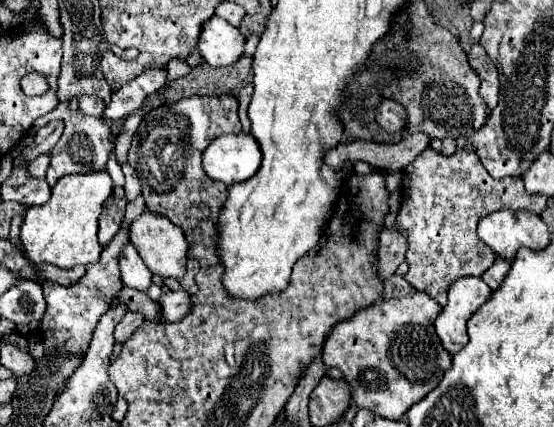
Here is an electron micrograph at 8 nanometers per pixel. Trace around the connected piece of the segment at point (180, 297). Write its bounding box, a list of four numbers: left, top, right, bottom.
[158,290,192,322]

